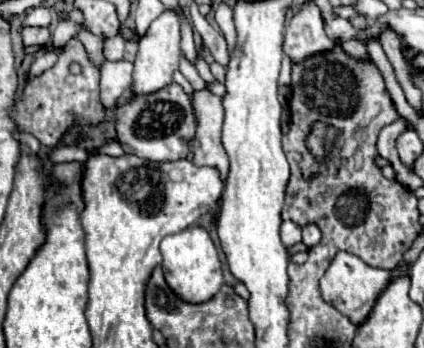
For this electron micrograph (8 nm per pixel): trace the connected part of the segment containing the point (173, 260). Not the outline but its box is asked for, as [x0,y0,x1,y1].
[160,228,222,302]

